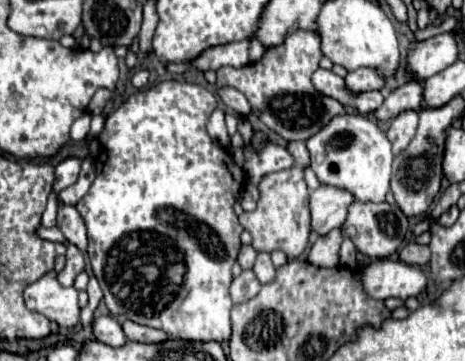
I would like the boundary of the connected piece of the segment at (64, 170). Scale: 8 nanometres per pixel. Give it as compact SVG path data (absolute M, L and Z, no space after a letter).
M68 155L56 165L56 173L54 173L54 191L56 193L66 189L68 185L76 183L78 173L80 173L80 165L82 165L82 159L76 155Z

